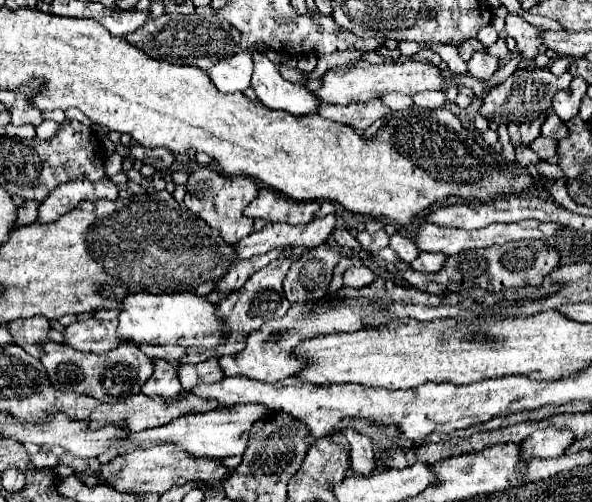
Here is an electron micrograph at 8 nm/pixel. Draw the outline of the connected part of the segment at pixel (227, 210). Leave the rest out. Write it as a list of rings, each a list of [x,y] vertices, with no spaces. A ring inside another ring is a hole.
[[[201,167],[189,175],[185,207],[203,219],[207,225],[221,233],[221,239],[229,245],[235,245],[253,231],[253,219],[243,215],[243,209],[257,197],[257,183],[247,177],[225,177],[219,175],[213,167]]]

